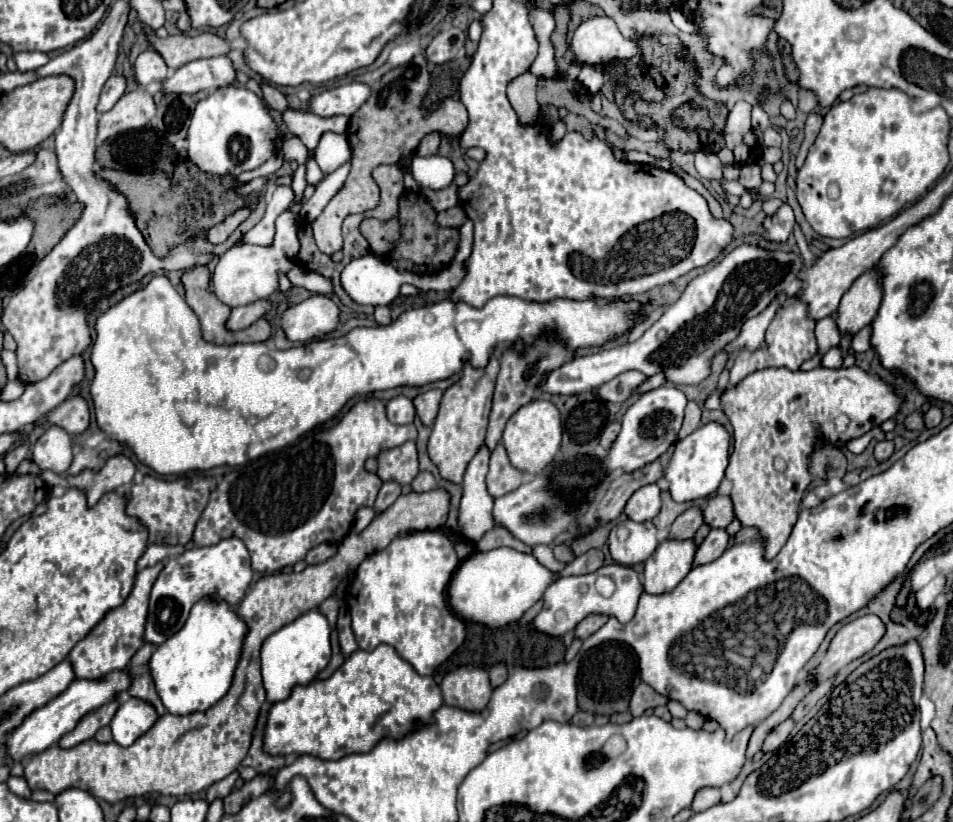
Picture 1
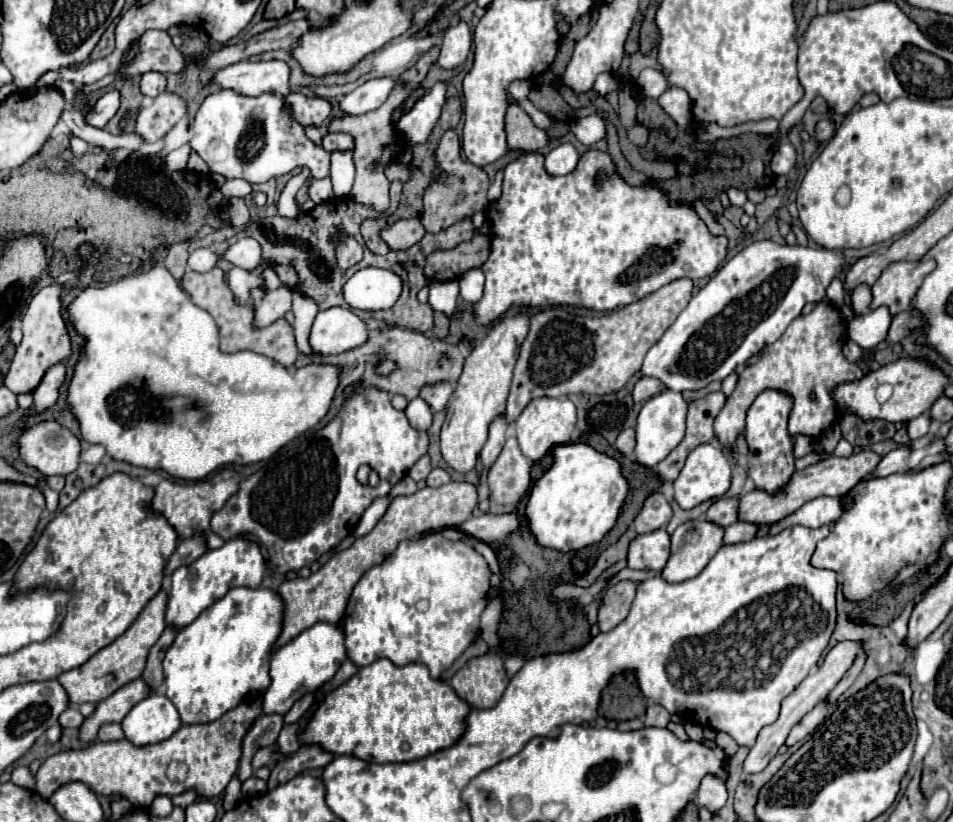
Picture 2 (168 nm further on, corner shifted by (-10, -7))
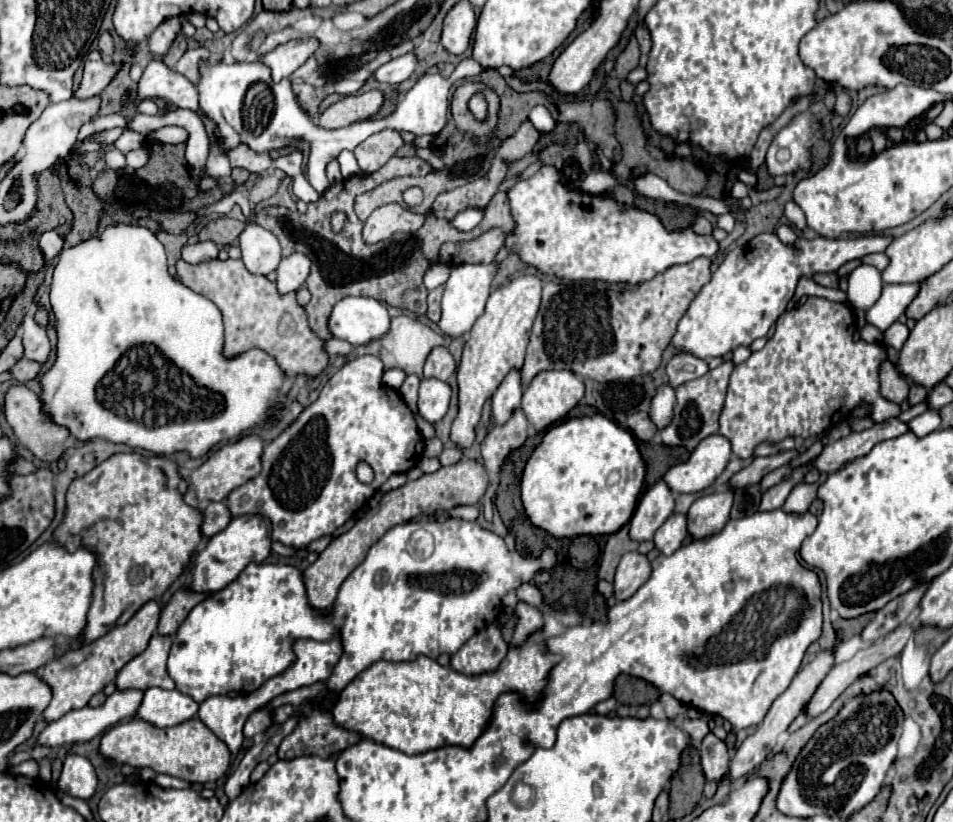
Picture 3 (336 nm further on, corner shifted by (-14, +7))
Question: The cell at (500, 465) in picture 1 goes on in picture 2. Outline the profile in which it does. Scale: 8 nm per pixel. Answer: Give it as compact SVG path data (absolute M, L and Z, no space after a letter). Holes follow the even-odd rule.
M510 437L488 471L490 499L502 507L516 507L532 489L530 469L532 461L522 455L516 437Z

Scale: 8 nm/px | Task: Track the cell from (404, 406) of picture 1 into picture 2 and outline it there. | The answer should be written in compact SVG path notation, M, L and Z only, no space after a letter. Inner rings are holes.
M420 397L412 399L404 411L406 411L408 423L410 423L416 431L426 431L426 429L430 427L430 423L432 423L432 415L434 415L434 413L430 411L428 403L422 401Z

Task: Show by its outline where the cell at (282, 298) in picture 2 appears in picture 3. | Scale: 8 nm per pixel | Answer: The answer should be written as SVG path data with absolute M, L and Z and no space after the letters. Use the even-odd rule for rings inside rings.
M292 253L290 257L284 257L280 261L276 273L278 273L276 283L280 293L296 291L300 285L304 285L306 277L310 275L310 257L306 257L304 253Z

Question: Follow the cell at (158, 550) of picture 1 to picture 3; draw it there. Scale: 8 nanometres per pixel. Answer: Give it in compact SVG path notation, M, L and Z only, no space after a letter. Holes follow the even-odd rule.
M218 501L218 503L210 503L204 509L204 523L202 523L202 535L212 537L216 533L220 533L228 523L232 521L230 509L226 505L226 501Z

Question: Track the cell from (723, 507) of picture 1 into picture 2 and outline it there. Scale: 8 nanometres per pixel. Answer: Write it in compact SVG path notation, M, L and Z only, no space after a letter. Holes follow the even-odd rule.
M860 451L860 453L856 453L852 457L846 457L846 459L840 459L840 457L832 455L830 459L820 461L816 465L810 465L804 471L796 471L792 481L786 485L786 489L780 489L776 495L768 495L768 493L758 491L758 489L742 495L740 501L738 501L738 519L746 521L746 523L770 525L770 523L780 521L782 517L794 513L798 507L802 507L810 499L816 499L816 497L822 497L822 495L830 495L830 497L844 495L846 491L854 489L854 483L858 483L864 475L874 471L878 461L880 461L880 457L872 451Z

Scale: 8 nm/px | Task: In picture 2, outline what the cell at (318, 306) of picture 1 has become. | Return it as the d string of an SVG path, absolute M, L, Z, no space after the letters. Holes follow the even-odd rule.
M330 307L316 315L310 331L310 347L316 353L344 353L368 339L366 323L350 309Z

